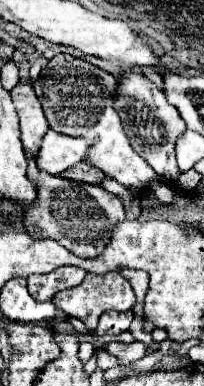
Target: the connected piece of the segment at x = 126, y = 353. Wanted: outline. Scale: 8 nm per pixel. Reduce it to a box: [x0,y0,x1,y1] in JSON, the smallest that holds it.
[106,341,146,365]

